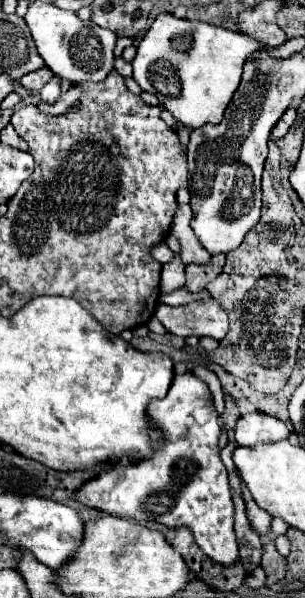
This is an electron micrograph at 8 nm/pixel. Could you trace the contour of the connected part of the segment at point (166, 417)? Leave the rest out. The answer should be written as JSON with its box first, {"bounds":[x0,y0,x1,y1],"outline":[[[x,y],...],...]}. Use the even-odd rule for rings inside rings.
{"bounds":[74,373,238,567],"outline":[[[192,373],[176,375],[170,391],[162,399],[152,399],[146,407],[150,419],[150,437],[154,453],[150,459],[136,457],[120,457],[112,467],[102,469],[92,481],[86,481],[74,493],[76,501],[84,507],[98,509],[108,515],[116,515],[122,519],[136,521],[156,521],[170,529],[188,527],[194,535],[196,545],[208,555],[212,561],[232,567],[238,561],[238,543],[234,533],[234,501],[232,491],[228,487],[228,471],[218,453],[218,437],[220,437],[220,417],[212,405],[212,395],[208,385],[200,381]]]}

